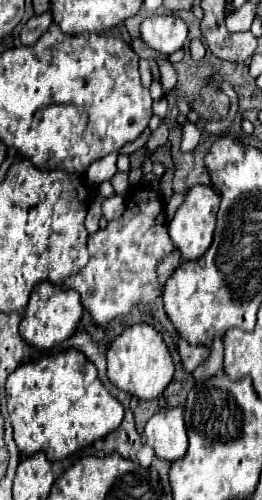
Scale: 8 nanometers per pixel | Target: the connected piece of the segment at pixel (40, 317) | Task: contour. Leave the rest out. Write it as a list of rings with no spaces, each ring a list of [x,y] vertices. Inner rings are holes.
[[[41,282],[35,286],[35,290],[29,298],[25,316],[19,324],[19,332],[21,332],[23,340],[35,348],[53,348],[75,332],[77,322],[81,320],[81,314],[83,314],[83,306],[79,302],[79,294],[75,290],[63,290],[57,284]]]

